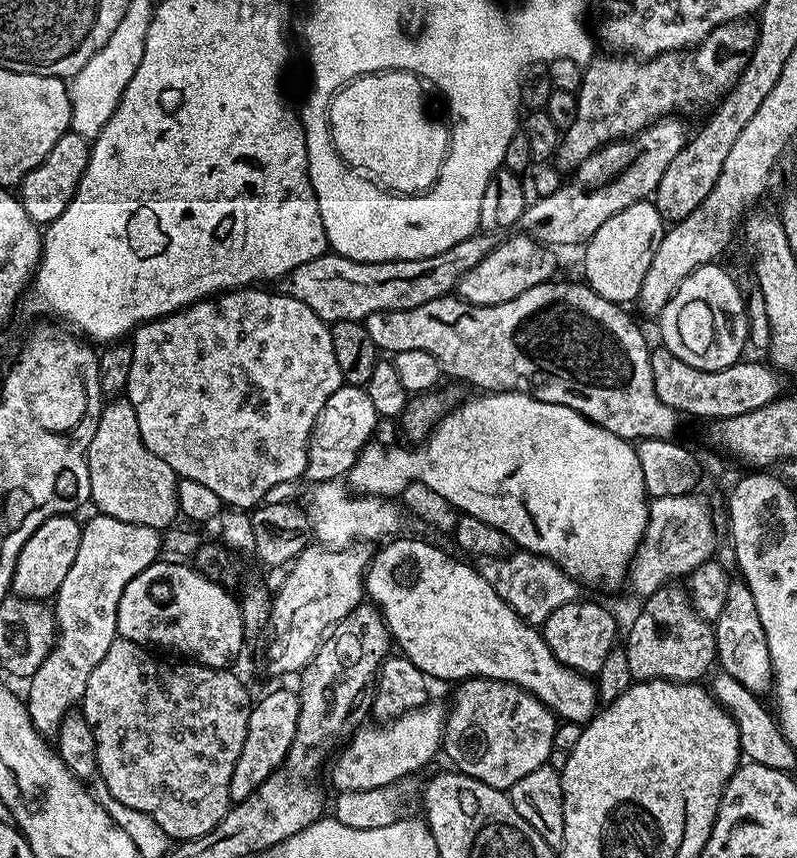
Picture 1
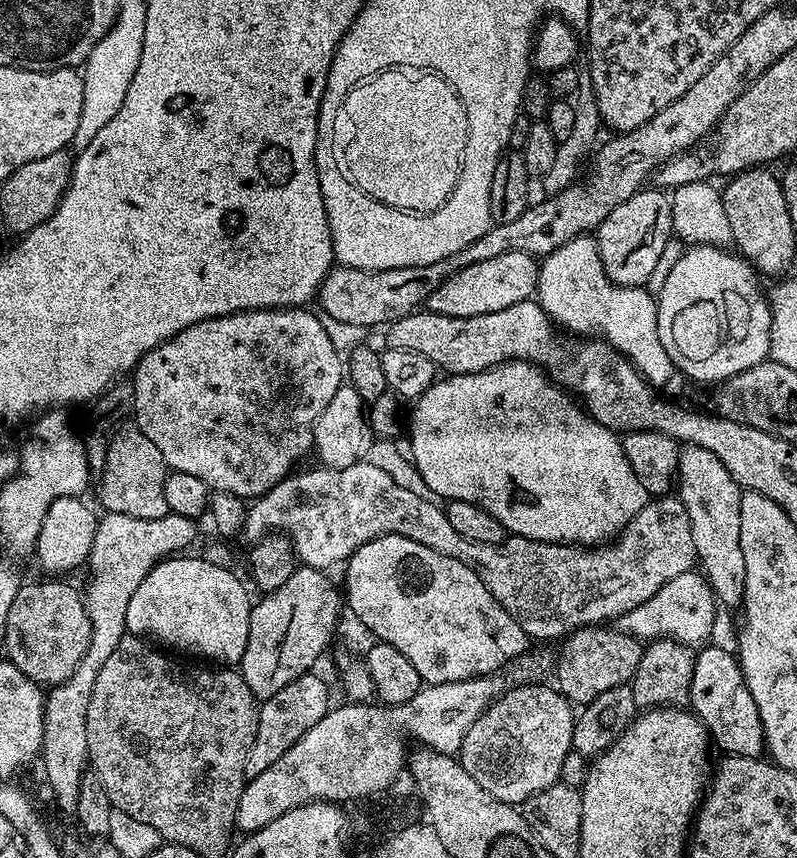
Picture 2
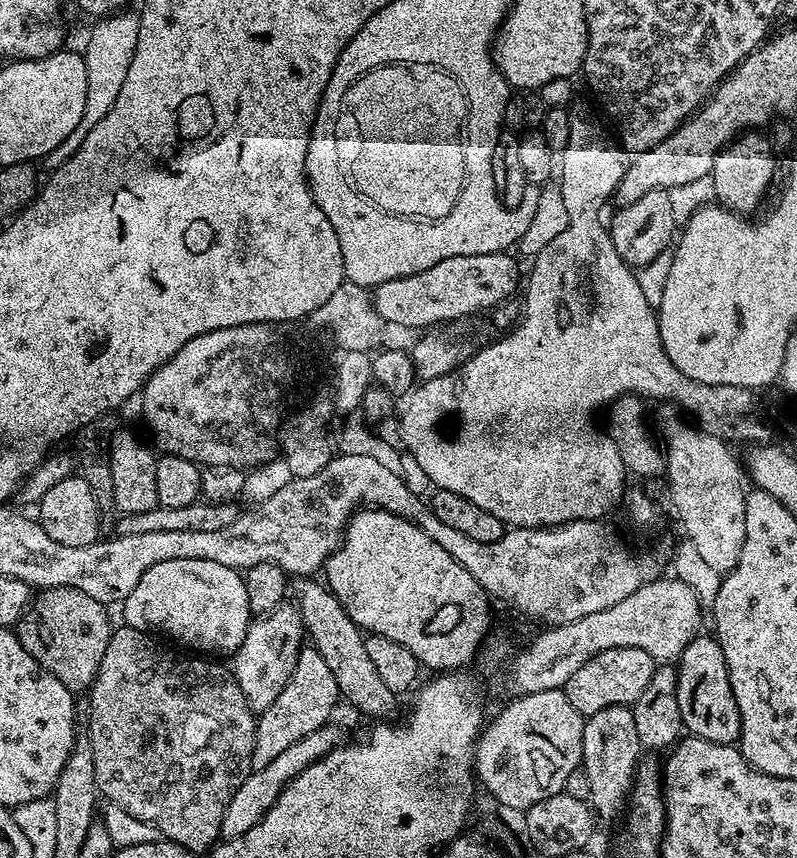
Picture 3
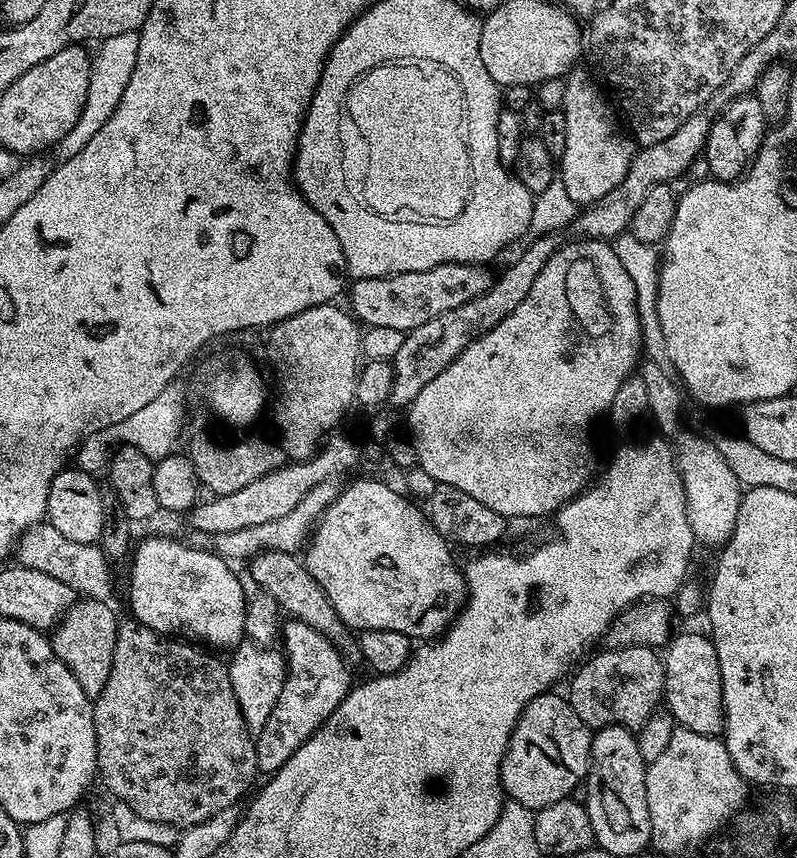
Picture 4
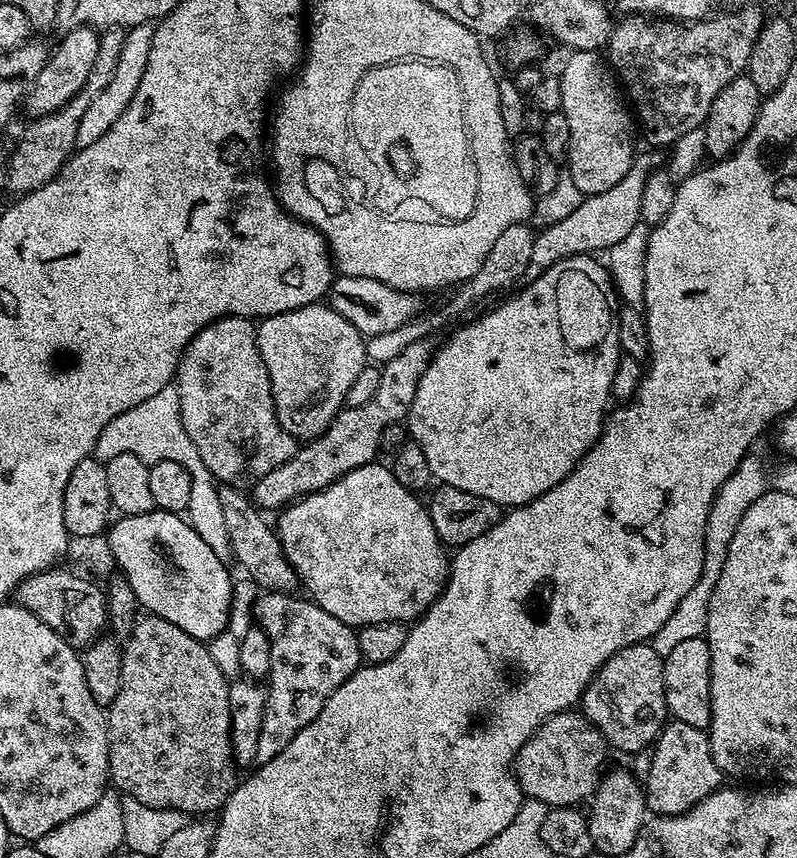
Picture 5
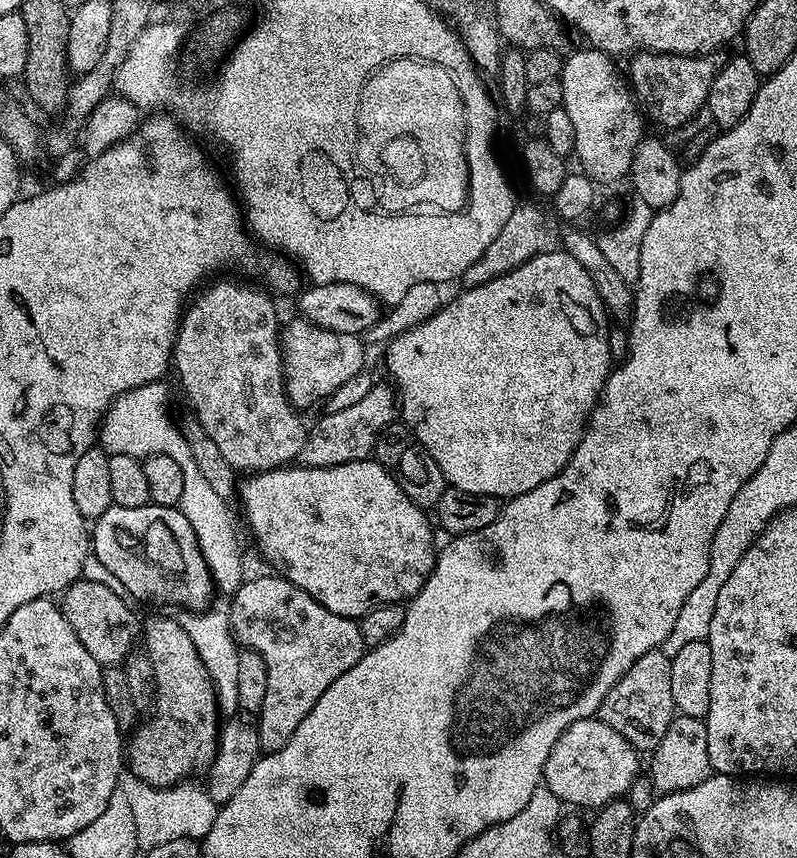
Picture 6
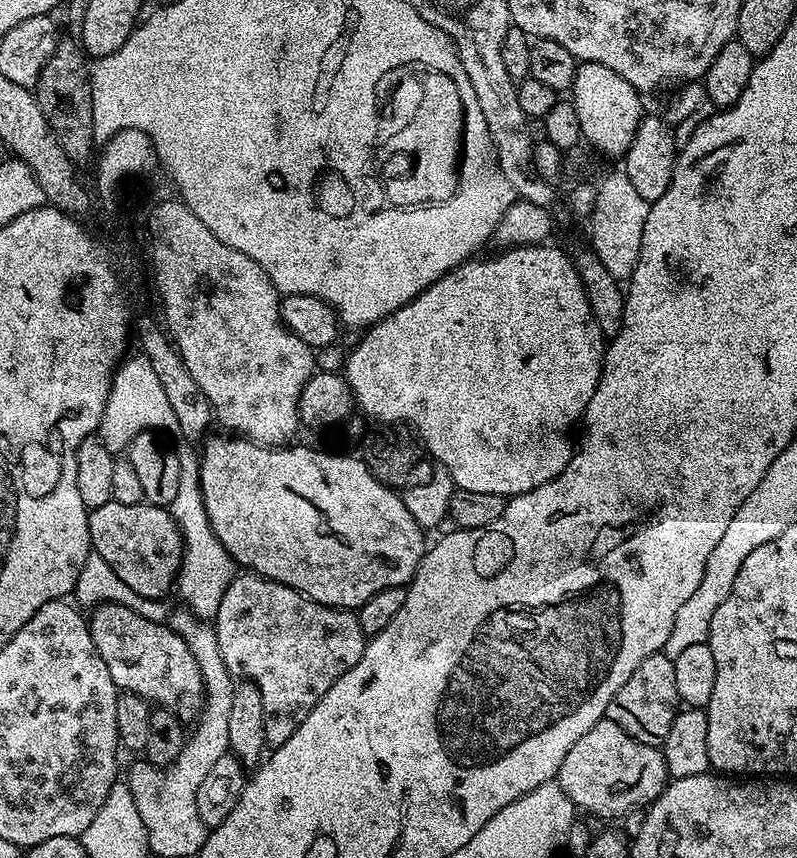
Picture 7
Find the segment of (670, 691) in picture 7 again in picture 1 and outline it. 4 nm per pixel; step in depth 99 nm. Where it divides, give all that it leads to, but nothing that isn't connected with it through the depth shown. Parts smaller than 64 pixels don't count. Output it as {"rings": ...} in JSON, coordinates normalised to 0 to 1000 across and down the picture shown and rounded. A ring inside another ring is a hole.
{"rings":[[[725,697],[695,711],[695,716],[690,716],[690,720],[680,730],[680,740],[700,772],[720,783],[743,790],[755,781],[774,754],[773,723],[765,710],[733,698]]]}

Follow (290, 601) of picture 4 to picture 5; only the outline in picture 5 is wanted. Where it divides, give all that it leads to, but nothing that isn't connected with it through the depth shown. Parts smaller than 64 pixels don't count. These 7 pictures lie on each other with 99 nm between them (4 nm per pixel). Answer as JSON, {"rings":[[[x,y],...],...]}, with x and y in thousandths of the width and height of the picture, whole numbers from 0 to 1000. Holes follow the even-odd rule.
{"rings":[[[276,566],[274,580],[279,584],[279,599],[284,604],[284,622],[289,622],[289,636],[295,656],[301,656],[311,666],[312,674],[319,679],[327,681],[327,686],[370,691],[374,685],[371,666],[364,660],[354,641],[345,614],[340,610],[335,611],[331,607],[332,598],[319,591],[317,579],[312,575],[310,578],[300,568]]]}

